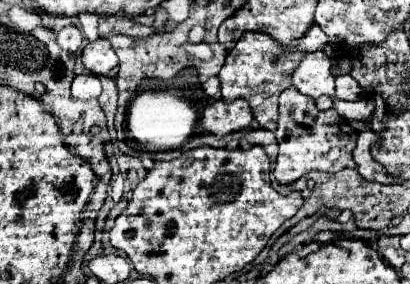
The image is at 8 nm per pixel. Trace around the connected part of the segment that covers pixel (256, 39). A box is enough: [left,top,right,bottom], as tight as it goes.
[218,31,302,127]

